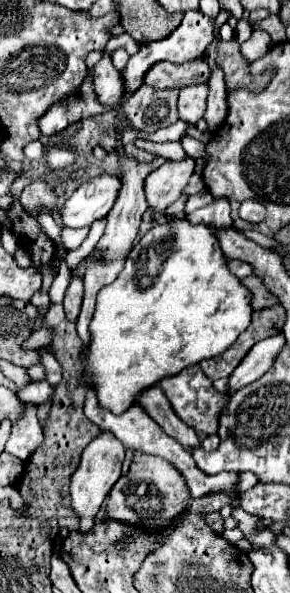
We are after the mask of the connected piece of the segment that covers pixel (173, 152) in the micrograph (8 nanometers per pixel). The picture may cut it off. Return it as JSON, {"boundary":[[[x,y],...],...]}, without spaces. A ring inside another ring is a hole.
{"boundary":[[[138,139],[136,146],[157,156],[162,156],[171,160],[181,160],[187,157],[180,142],[154,143]]]}

